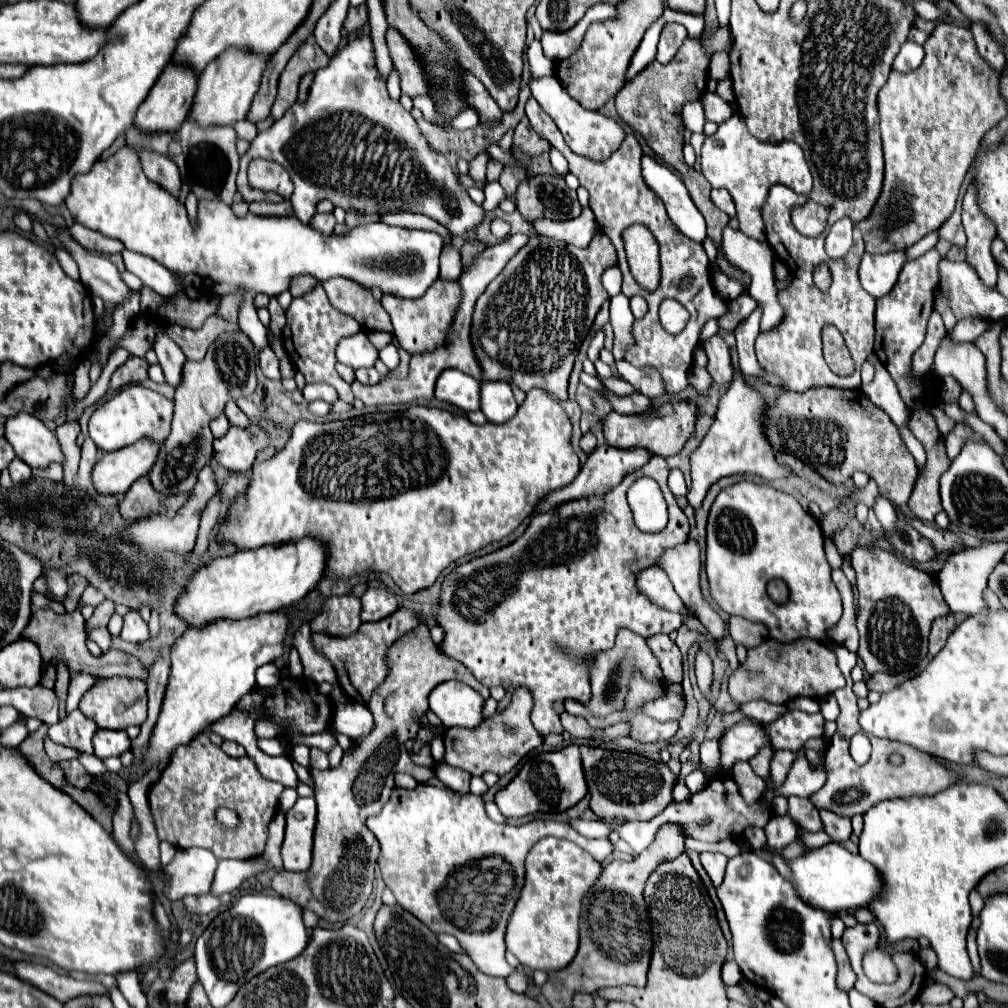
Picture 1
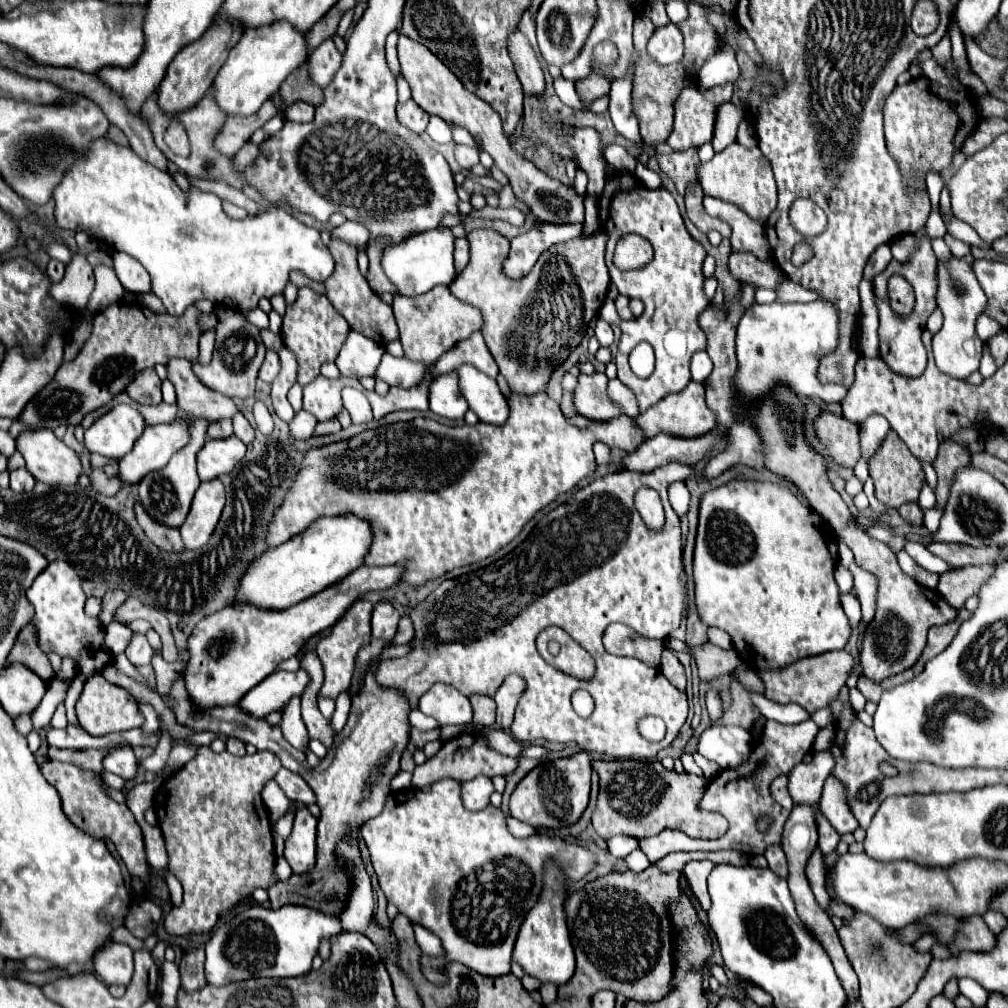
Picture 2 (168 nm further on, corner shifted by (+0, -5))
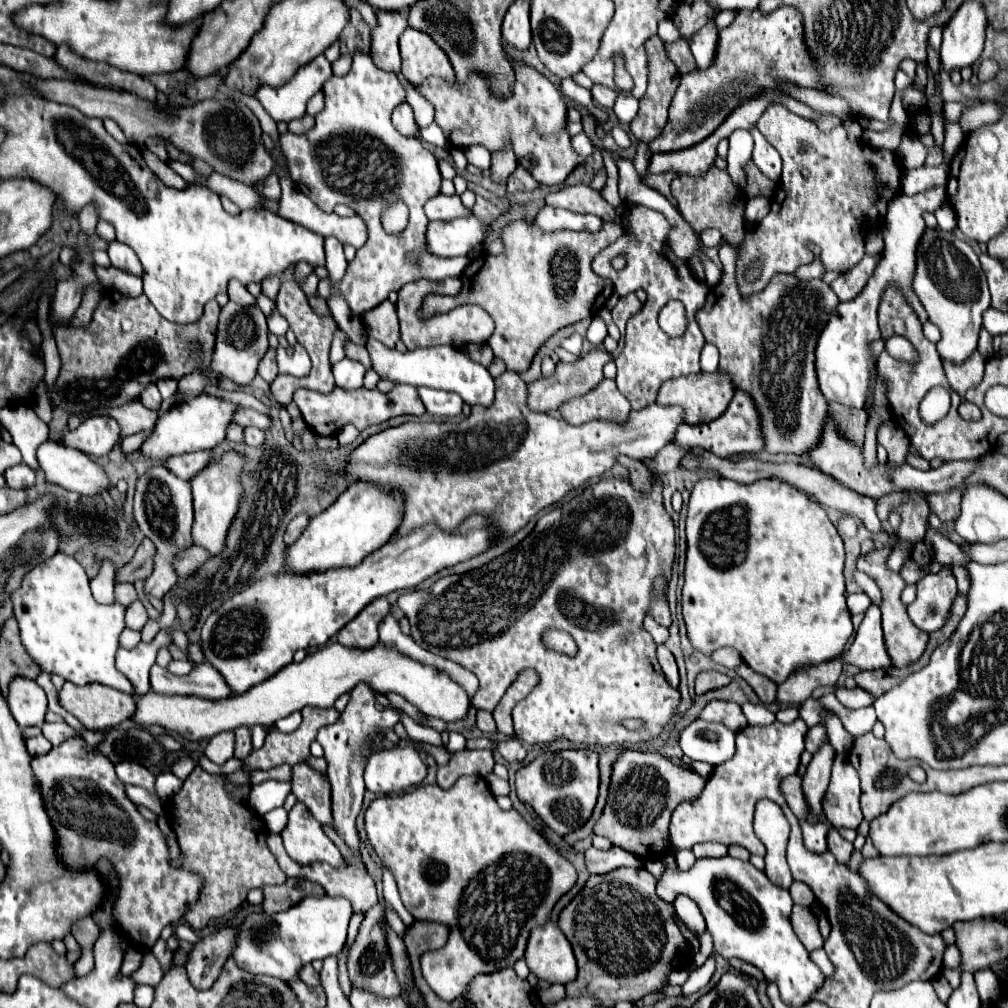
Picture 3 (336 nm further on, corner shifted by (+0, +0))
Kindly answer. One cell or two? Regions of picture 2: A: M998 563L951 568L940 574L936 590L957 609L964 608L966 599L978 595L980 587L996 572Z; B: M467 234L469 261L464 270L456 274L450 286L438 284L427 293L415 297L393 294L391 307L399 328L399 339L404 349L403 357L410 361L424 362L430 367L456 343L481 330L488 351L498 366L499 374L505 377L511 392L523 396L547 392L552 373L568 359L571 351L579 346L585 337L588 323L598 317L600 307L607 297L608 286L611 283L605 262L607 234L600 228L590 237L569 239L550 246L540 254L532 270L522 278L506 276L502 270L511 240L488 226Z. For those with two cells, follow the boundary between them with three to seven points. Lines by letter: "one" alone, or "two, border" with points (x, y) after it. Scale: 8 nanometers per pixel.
A: one
B: two, border (450, 286), (449, 289), (456, 296), (472, 304), (479, 311), (482, 318), (481, 330)

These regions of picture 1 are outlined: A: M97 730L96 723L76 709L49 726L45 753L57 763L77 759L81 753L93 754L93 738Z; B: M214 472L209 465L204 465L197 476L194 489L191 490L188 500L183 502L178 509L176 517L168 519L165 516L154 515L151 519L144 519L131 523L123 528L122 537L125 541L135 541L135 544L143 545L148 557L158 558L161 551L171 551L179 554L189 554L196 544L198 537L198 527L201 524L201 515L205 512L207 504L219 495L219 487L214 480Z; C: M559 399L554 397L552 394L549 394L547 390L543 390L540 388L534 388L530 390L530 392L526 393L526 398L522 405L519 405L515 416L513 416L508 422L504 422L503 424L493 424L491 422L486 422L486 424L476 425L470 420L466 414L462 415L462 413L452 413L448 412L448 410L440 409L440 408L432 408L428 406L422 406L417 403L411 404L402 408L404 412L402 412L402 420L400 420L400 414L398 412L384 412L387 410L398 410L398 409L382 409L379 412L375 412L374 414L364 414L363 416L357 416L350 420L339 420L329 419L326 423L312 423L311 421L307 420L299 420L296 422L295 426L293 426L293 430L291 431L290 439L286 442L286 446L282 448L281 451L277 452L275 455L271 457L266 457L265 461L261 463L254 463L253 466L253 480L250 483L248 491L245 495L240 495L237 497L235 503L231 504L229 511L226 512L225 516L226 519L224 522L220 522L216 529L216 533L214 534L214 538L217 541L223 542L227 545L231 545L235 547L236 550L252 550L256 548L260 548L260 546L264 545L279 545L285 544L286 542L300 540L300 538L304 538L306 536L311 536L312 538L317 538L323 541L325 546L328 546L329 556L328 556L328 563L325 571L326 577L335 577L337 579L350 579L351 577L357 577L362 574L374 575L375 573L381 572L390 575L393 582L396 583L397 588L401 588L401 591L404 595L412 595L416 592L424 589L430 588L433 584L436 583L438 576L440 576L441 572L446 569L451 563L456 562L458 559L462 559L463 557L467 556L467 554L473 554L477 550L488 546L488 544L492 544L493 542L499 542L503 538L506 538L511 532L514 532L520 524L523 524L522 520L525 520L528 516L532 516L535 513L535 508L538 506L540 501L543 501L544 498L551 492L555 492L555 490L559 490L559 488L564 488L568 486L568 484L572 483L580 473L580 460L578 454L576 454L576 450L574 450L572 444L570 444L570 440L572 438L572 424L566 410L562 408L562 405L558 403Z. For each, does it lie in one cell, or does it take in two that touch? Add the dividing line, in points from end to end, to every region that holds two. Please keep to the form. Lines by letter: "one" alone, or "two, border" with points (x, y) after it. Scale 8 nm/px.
A: two, border (47, 737), (57, 743), (73, 747), (80, 753)
B: one
C: one

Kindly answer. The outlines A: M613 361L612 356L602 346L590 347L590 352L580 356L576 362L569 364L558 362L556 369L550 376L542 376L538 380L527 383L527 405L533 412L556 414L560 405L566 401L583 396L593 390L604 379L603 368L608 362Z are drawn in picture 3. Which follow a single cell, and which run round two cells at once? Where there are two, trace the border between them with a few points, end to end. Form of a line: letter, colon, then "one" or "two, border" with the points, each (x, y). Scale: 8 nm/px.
A: one

